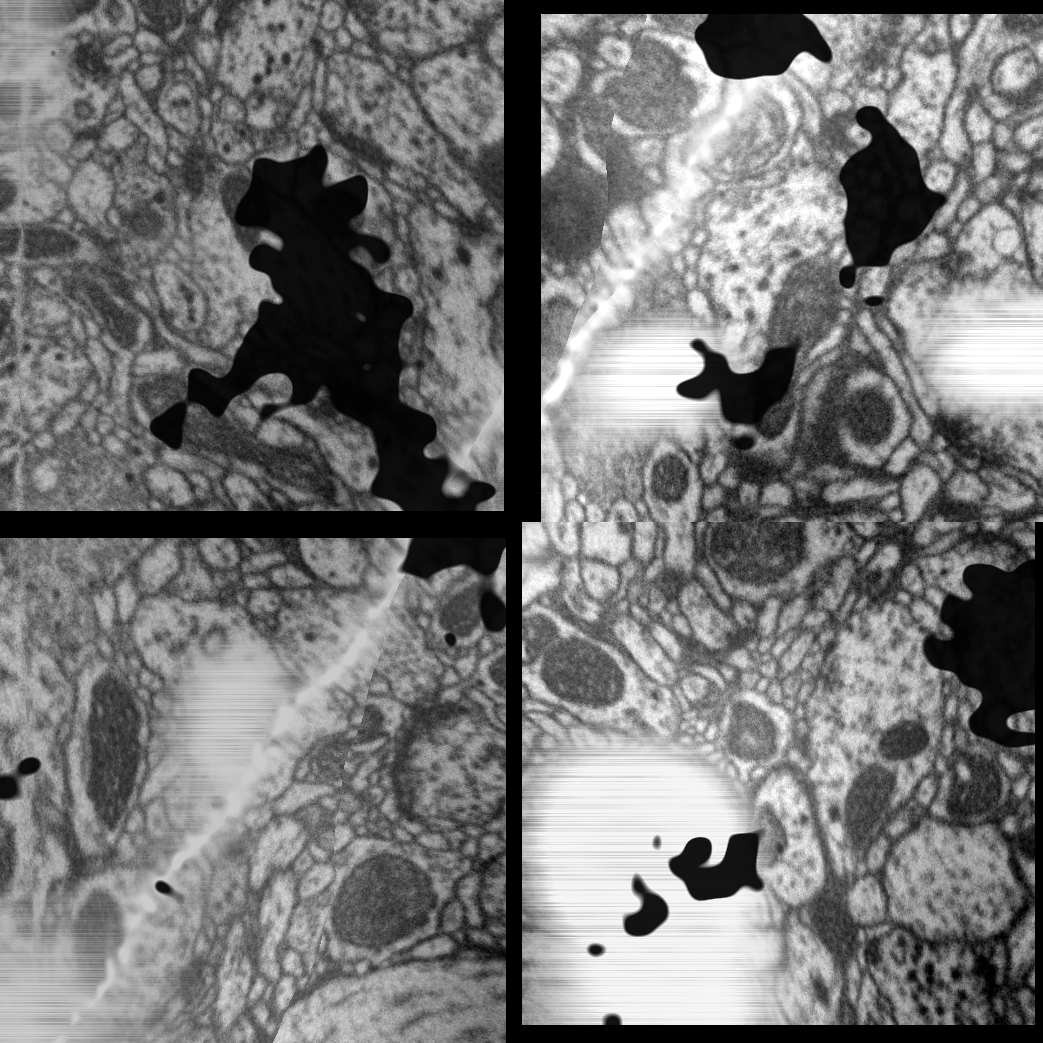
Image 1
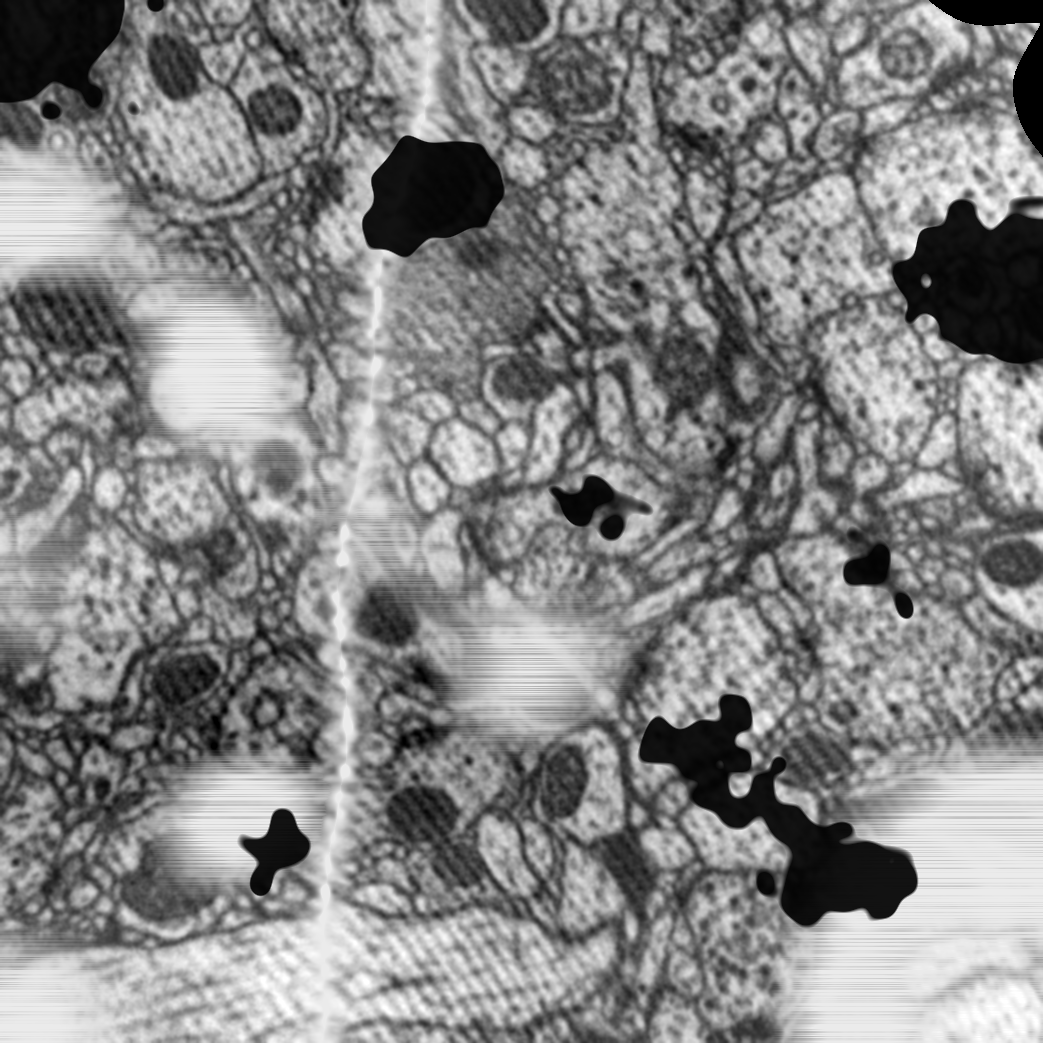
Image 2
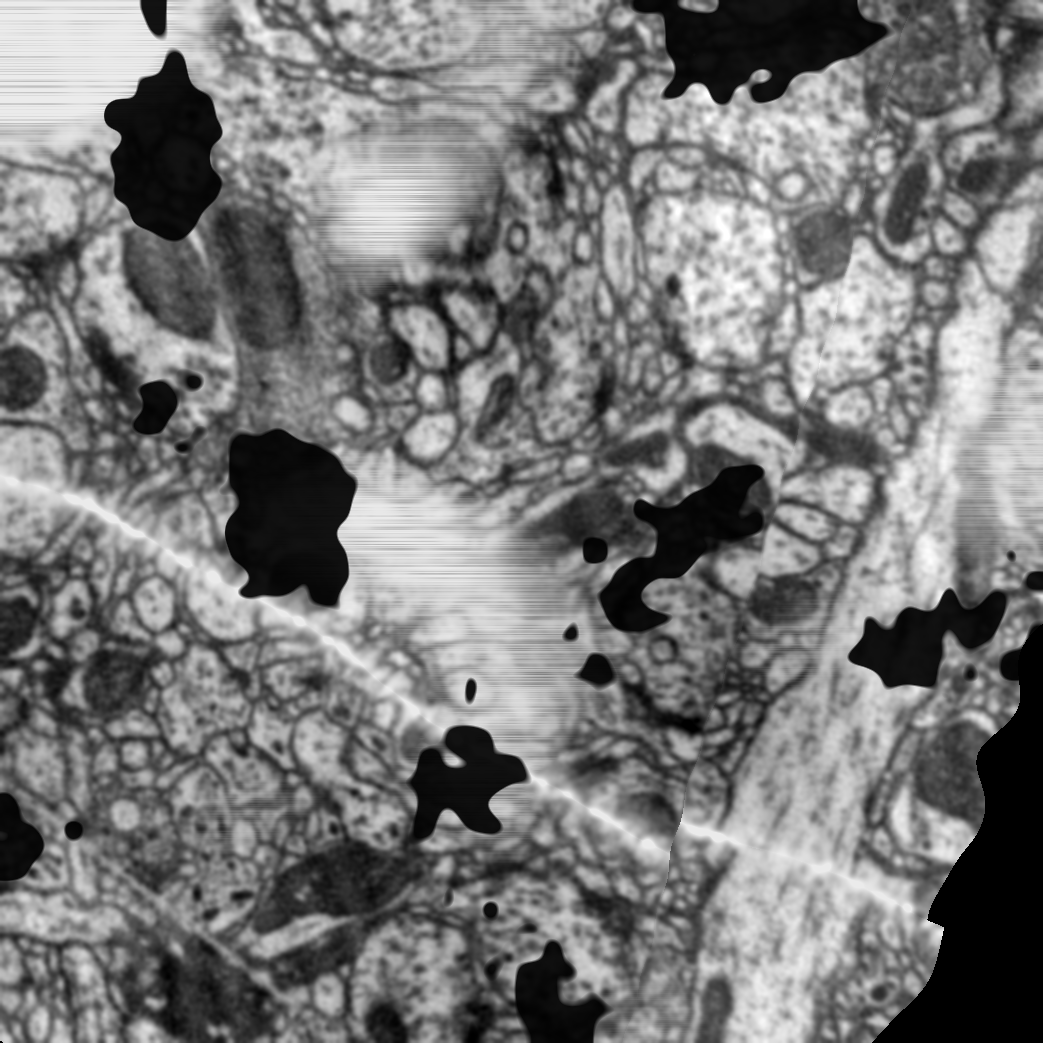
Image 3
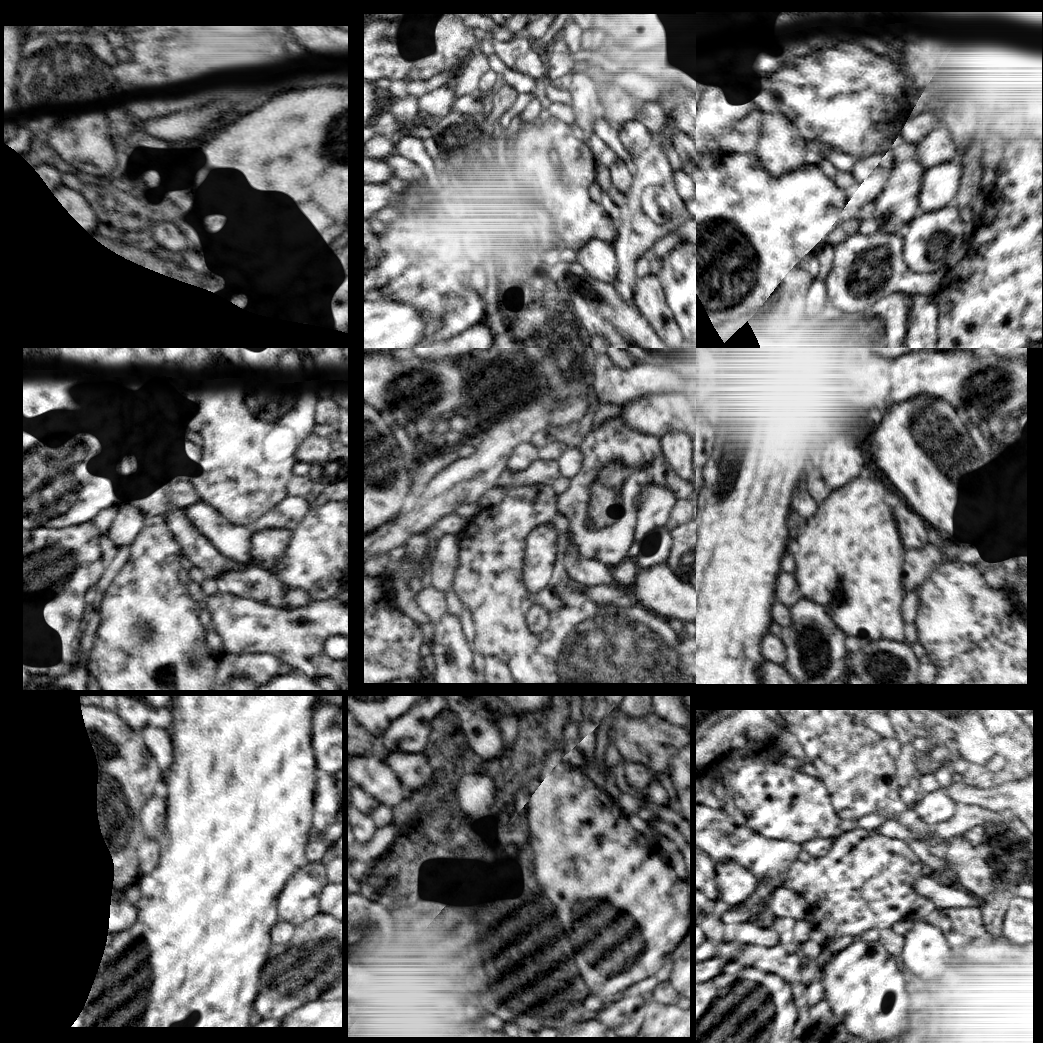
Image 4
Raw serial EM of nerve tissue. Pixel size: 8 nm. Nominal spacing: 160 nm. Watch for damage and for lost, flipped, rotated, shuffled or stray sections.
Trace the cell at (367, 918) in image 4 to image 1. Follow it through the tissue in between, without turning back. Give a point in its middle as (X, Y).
(672, 491)

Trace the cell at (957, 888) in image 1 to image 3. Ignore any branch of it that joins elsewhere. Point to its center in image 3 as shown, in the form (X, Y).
(858, 304)

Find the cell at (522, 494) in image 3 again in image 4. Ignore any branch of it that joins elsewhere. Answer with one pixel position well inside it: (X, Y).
(607, 383)

